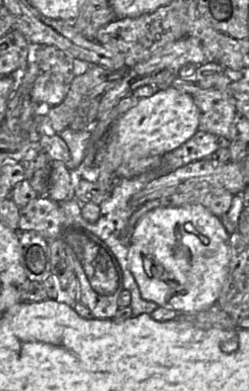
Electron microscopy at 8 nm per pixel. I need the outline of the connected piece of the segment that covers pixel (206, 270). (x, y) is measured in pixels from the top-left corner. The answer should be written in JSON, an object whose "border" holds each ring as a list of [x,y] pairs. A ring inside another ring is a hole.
{"border":[[[201,205],[153,209],[138,220],[129,237],[128,264],[141,297],[177,314],[203,311],[217,303],[227,279],[229,262],[229,235],[220,218]]]}

